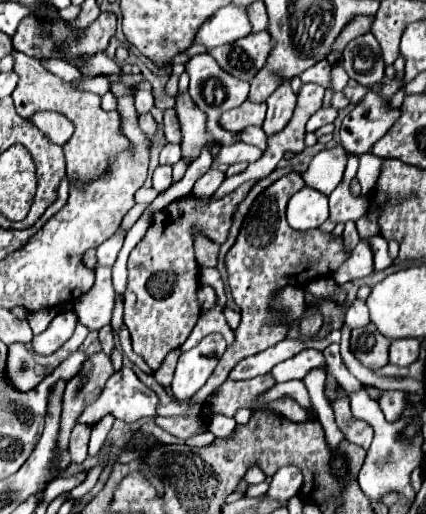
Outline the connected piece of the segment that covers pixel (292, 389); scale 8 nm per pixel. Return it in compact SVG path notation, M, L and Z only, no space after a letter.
M290 380L275 384L270 390L260 395L259 402L277 400L284 395L292 396L311 415L316 415L307 388L301 380Z

